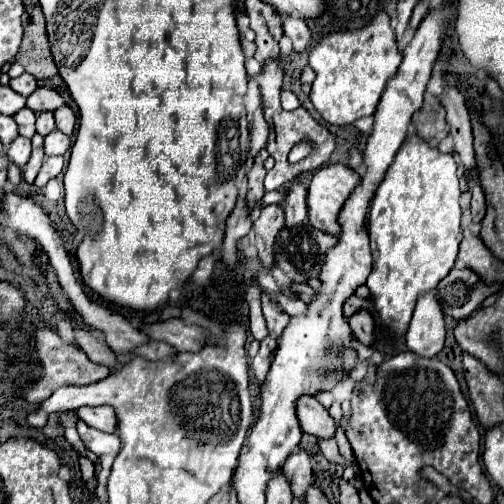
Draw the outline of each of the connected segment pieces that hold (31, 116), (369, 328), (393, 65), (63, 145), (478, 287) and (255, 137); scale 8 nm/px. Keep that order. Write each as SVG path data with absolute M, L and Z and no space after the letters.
M23 108L19 110L15 116L15 122L19 124L19 134L25 136L25 138L31 138L35 136L35 120L37 120L37 114L29 108Z
M357 310L351 318L349 318L349 326L351 332L363 342L363 344L371 344L373 342L373 328L375 328L375 320L367 310Z
M385 12L375 14L365 26L339 30L325 36L309 54L309 66L317 78L311 86L311 102L315 110L335 126L353 124L377 110L381 94L401 64L401 54L395 44L395 32Z
M53 130L51 134L45 136L45 154L47 156L55 156L55 154L65 154L69 150L69 136L59 132L59 130Z
M453 268L447 278L443 278L435 290L435 296L441 304L443 314L451 316L453 320L469 318L479 304L495 294L499 284L485 286L483 280L473 270L457 270Z
M257 110L255 120L253 120L253 132L251 132L251 148L249 148L251 158L255 158L259 154L259 150L263 150L267 146L267 134L269 134L267 122L263 120L261 110Z

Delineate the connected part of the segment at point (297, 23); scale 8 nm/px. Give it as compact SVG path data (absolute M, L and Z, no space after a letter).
M287 16L283 20L283 32L285 32L285 36L289 36L293 40L295 52L307 50L311 40L313 40L313 34L311 34L311 30L309 30L309 26L307 26L307 22L303 18Z

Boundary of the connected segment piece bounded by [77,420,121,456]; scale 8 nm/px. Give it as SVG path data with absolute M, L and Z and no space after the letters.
M77 420L77 432L85 444L85 448L97 456L103 456L103 454L111 454L111 456L117 456L119 454L119 448L121 448L121 440L117 434L103 434L91 426L87 426L85 422Z

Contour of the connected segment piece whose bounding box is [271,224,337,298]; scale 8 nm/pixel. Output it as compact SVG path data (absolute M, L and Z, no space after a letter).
M305 224L305 226L299 226L299 228L291 228L291 230L283 228L281 234L279 234L279 238L277 238L277 242L275 242L277 264L271 270L273 278L277 280L279 292L285 294L285 296L289 296L289 298L299 298L291 290L291 286L293 284L307 284L311 278L319 278L319 272L321 272L321 266L323 266L323 256L335 244L337 244L335 236L321 232L315 226L311 226L311 224Z

